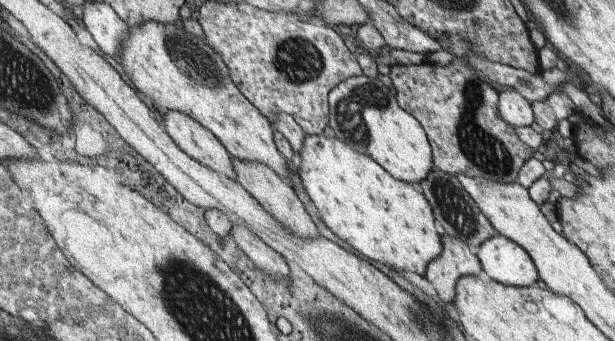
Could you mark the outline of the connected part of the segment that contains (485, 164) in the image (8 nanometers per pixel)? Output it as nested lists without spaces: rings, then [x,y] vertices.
[[[454,57],[448,65],[440,65],[426,60],[418,66],[394,65],[390,69],[390,78],[396,89],[399,105],[415,115],[416,120],[424,127],[430,146],[433,150],[434,164],[445,173],[464,173],[497,183],[516,183],[519,170],[533,154],[533,148],[518,138],[515,127],[508,124],[498,114],[500,89],[490,84],[483,76],[466,62]]]

